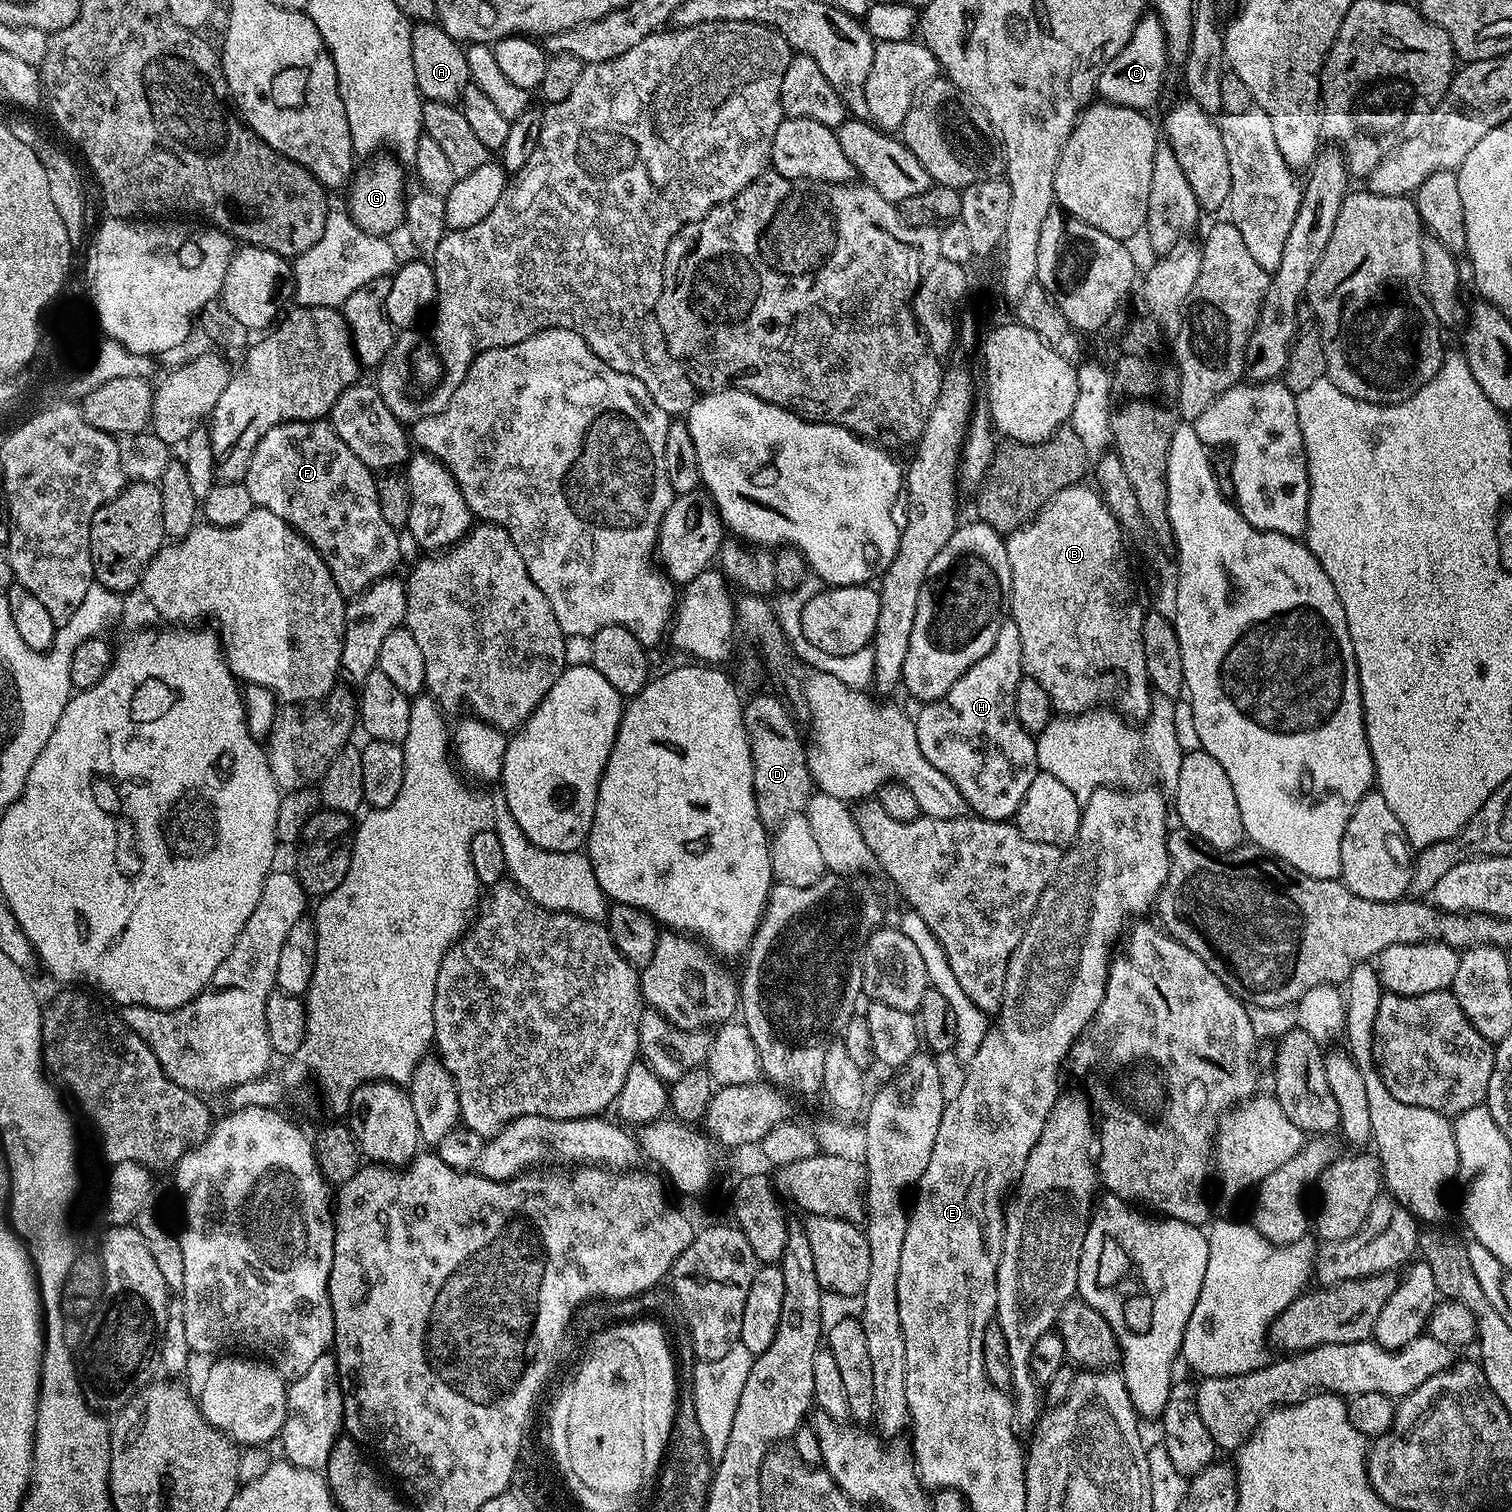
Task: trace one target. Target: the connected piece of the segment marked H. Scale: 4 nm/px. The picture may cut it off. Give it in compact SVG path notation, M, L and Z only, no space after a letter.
M1006 618L990 654L986 654L986 658L978 658L978 662L974 662L974 666L970 666L970 670L966 670L954 686L950 686L941 700L925 703L921 707L924 709L914 716L918 746L922 746L926 762L930 762L934 770L942 770L942 774L958 786L958 794L966 798L969 809L981 820L1011 821L1040 767L1033 733L1027 732L1022 722L1018 722L1018 714L1014 714L1014 690L1018 690L1023 670L1022 634L1018 634L1016 623Z

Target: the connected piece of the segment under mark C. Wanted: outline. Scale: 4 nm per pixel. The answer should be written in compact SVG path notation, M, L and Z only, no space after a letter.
M1145 14L1137 22L1130 42L1126 42L1126 46L1122 46L1119 54L1102 70L1096 83L1096 92L1101 101L1109 104L1149 110L1160 100L1160 91L1164 88L1164 71L1168 67L1170 61L1162 22L1155 14Z

